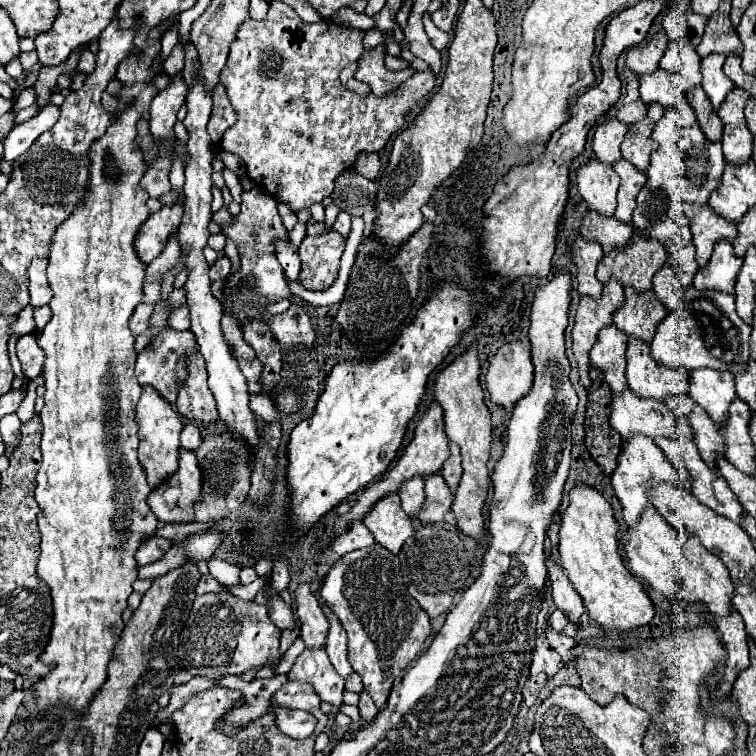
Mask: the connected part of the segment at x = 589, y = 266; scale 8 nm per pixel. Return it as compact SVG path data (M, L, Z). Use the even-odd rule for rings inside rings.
M580 233L574 235L570 245L570 259L576 263L578 269L578 293L600 297L602 283L596 279L596 265L602 259L604 251L600 243L586 241Z

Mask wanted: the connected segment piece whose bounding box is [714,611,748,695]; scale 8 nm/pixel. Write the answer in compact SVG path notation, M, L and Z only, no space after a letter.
M730 611L730 615L726 617L714 617L714 623L716 623L716 629L720 631L722 645L728 655L728 661L724 667L724 681L716 689L716 695L720 695L724 691L730 691L740 669L748 667L748 643L746 643L748 635L746 635L742 617L736 611Z

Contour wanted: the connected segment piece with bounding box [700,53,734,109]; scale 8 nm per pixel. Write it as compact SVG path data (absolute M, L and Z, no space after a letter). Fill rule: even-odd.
M712 53L708 57L702 59L700 71L702 71L702 87L706 91L706 95L710 97L712 105L718 109L720 103L724 101L724 97L728 95L728 91L734 87L734 83L724 75L722 65L726 61L726 55L718 55Z

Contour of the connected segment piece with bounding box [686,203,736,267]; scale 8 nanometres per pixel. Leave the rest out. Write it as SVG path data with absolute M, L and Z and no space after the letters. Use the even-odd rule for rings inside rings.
M698 203L686 205L686 213L688 213L690 229L694 235L696 261L700 267L704 267L704 263L708 263L714 243L718 239L732 241L736 237L736 223L722 219L708 205L698 205Z

